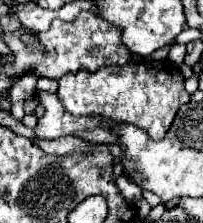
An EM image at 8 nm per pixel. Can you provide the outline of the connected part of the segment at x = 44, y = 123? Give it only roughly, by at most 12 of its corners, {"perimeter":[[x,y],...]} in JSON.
{"perimeter":[[39,92],[45,106],[35,134],[55,140],[105,126],[95,116],[75,118],[55,94]]}

